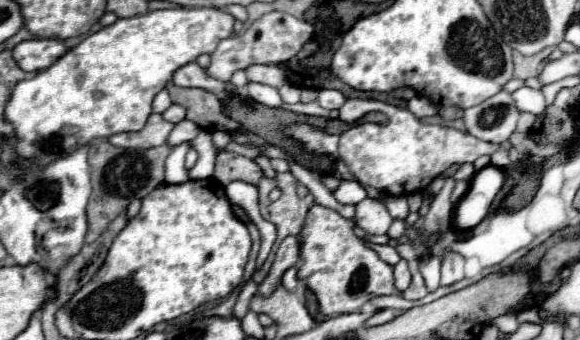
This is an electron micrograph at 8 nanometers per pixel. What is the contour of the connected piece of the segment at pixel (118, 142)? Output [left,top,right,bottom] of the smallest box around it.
[109,114,173,148]

